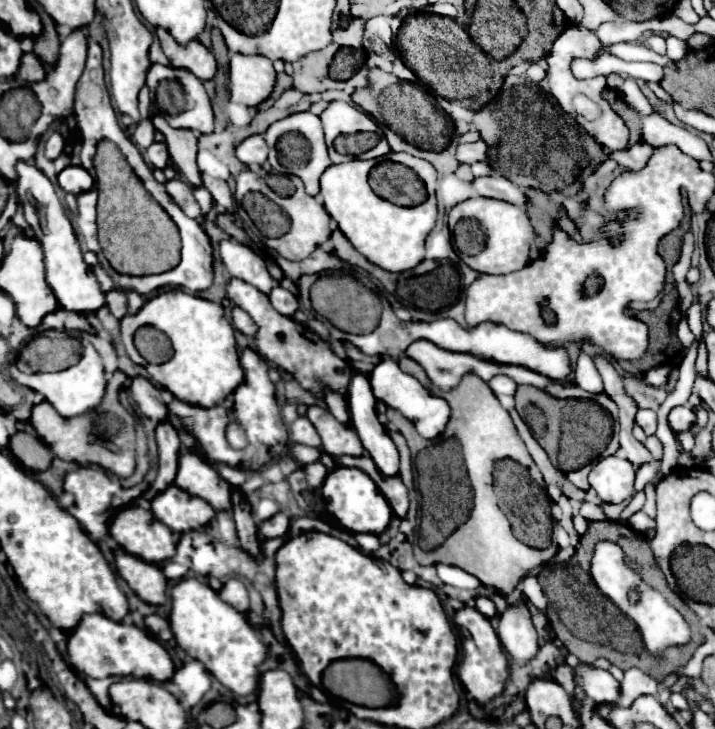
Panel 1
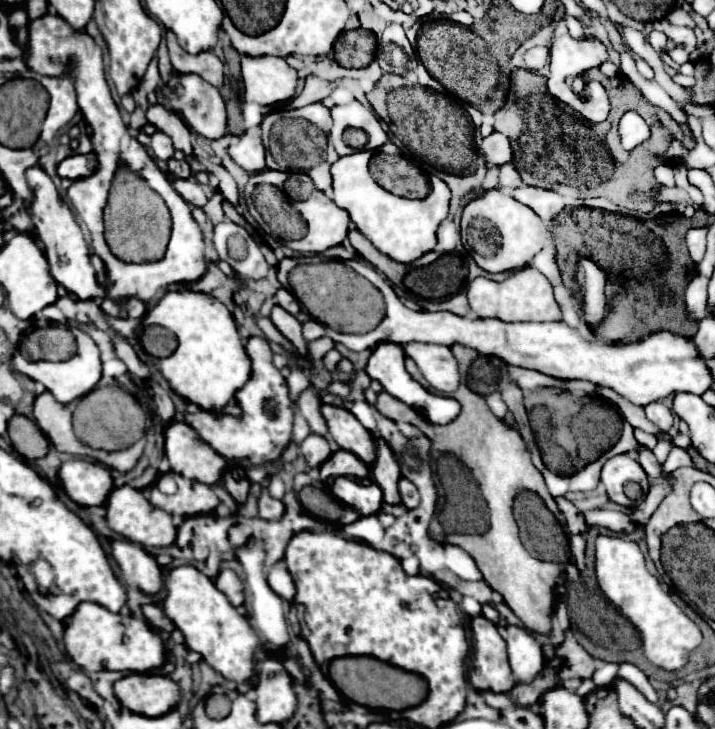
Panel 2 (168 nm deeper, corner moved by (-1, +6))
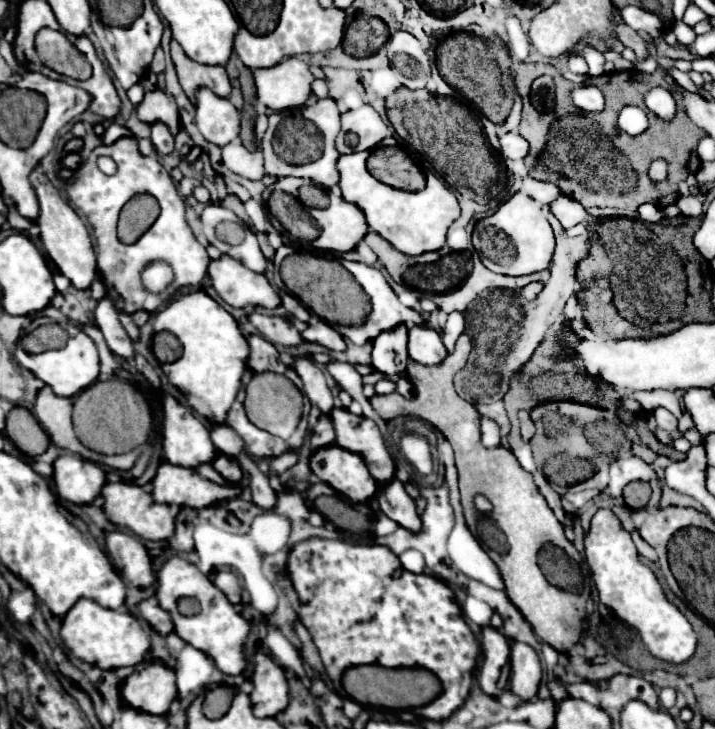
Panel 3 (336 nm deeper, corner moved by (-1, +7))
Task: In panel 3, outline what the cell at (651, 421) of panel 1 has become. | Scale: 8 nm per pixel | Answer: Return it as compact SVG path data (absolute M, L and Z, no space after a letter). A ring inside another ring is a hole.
M655 408L653 410L653 416L655 416L659 428L669 430L669 432L675 432L677 430L677 418L667 408Z

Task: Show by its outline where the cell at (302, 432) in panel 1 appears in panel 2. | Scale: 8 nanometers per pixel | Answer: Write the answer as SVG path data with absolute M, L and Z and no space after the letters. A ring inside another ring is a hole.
M309 385L297 399L297 405L299 405L299 411L305 415L305 419L309 421L311 425L311 433L317 433L317 435L327 435L327 423L321 415L321 397L319 397L319 391Z

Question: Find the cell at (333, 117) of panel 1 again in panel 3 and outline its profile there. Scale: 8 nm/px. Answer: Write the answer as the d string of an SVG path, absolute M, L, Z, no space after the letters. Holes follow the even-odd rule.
M361 106L357 110L341 114L341 130L355 132L359 136L359 144L355 146L355 150L371 150L389 136L389 126L371 106Z

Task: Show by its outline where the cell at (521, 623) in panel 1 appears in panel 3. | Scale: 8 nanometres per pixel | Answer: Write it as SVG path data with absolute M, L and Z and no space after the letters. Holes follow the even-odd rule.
M513 642L511 646L511 690L521 698L531 698L539 690L541 662L529 644Z

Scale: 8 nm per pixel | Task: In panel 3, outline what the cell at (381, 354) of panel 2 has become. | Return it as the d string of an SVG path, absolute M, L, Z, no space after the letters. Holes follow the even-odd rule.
M397 326L391 332L381 332L373 340L371 366L397 384L397 392L405 398L413 398L413 386L405 376L407 364L407 326Z

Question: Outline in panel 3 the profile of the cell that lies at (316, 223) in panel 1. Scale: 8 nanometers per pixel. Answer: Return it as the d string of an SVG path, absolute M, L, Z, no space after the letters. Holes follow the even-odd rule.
M329 194L329 200L331 202L327 208L307 210L321 228L319 236L311 242L311 246L318 250L338 253L353 250L367 232L365 216L357 206L345 202L341 196Z

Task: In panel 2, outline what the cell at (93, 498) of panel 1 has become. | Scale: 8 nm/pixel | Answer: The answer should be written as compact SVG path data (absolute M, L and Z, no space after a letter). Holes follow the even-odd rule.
M69 459L59 469L59 479L77 505L105 505L109 493L113 491L113 479L109 469L101 463L85 459Z

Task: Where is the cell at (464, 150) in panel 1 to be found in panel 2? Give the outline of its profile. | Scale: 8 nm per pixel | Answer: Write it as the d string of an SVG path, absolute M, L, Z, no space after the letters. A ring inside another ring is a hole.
M493 133L493 135L485 137L483 145L479 147L479 153L485 157L487 163L493 163L493 165L505 165L505 163L513 161L511 143L501 133Z

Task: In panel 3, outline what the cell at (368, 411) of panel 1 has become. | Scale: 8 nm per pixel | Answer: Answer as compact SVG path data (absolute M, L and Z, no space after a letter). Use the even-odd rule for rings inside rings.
M391 478L387 484L381 486L381 490L377 494L377 502L387 518L395 520L397 524L405 526L407 530L417 532L421 528L419 514L415 512L415 502L405 492L403 484L397 478Z

